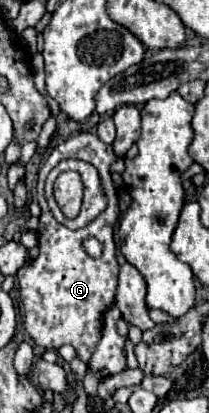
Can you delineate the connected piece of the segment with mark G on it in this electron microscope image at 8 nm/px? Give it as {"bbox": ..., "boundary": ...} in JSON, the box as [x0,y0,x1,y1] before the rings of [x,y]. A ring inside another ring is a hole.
{"bbox":[18,133,120,363],"boundary":[[[90,133],[74,135],[74,137],[66,139],[64,143],[60,143],[50,153],[46,163],[40,167],[40,177],[38,177],[38,203],[42,207],[40,227],[38,227],[40,255],[38,255],[38,259],[30,261],[30,265],[26,265],[18,271],[20,297],[24,303],[24,325],[26,325],[28,335],[36,341],[36,345],[40,345],[44,349],[58,349],[68,343],[76,349],[76,353],[86,363],[88,363],[96,343],[100,341],[100,335],[102,335],[100,317],[114,303],[116,283],[118,283],[114,225],[118,221],[120,207],[118,207],[118,195],[116,195],[112,175],[110,175],[114,161],[116,161],[116,155],[114,155],[112,147],[102,143],[96,135],[90,135]],[[64,159],[82,159],[82,161],[96,165],[100,171],[100,177],[102,177],[106,197],[108,197],[108,209],[104,213],[100,213],[100,217],[96,221],[92,221],[90,225],[86,225],[84,229],[78,229],[78,231],[72,231],[54,219],[54,215],[44,199],[44,191],[42,191],[42,183],[46,181],[48,173]],[[86,237],[96,237],[100,241],[100,245],[102,245],[100,259],[94,259],[84,251],[82,241]]]}

